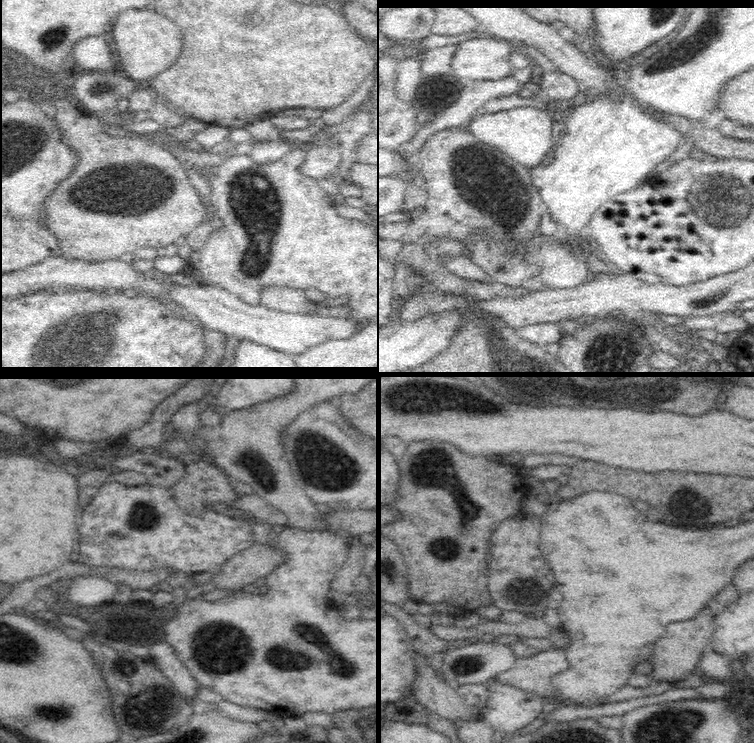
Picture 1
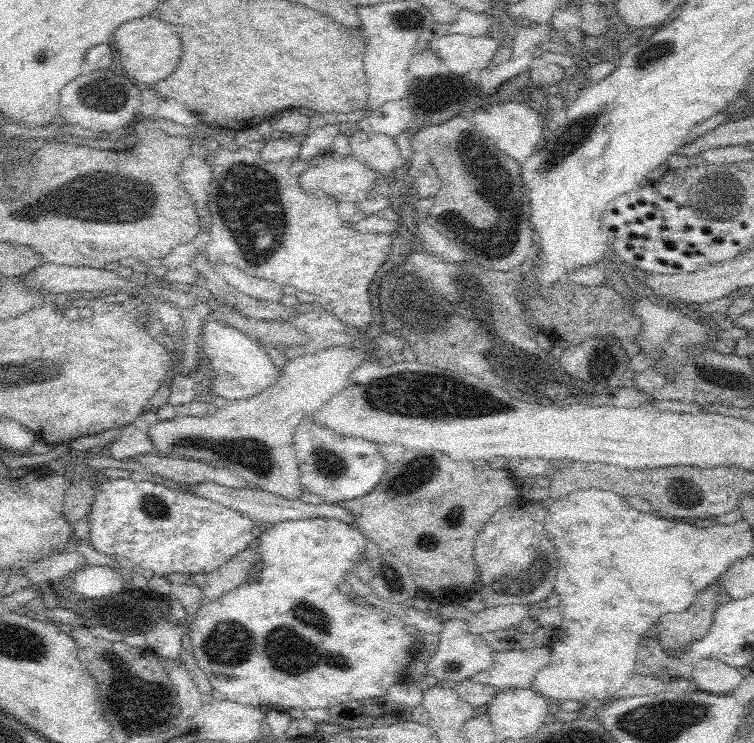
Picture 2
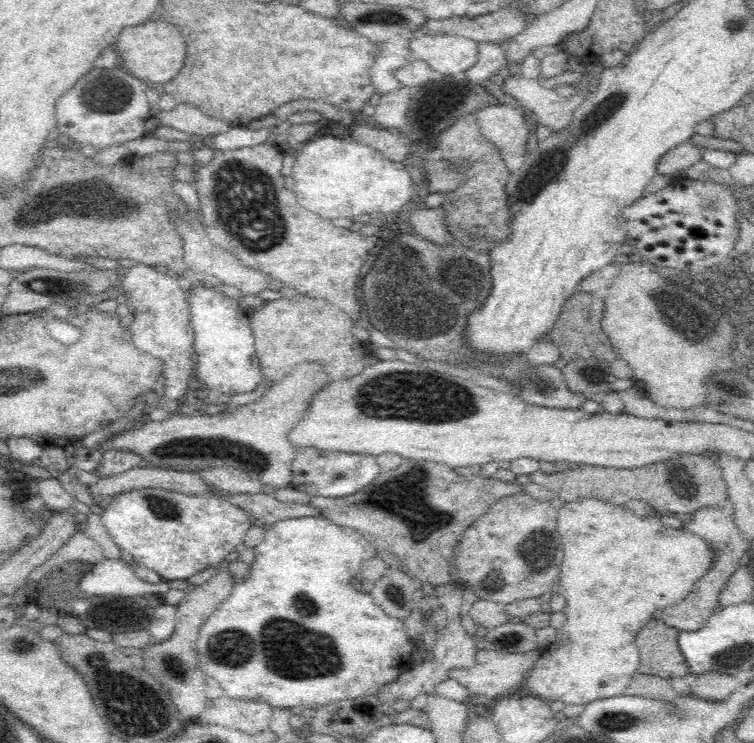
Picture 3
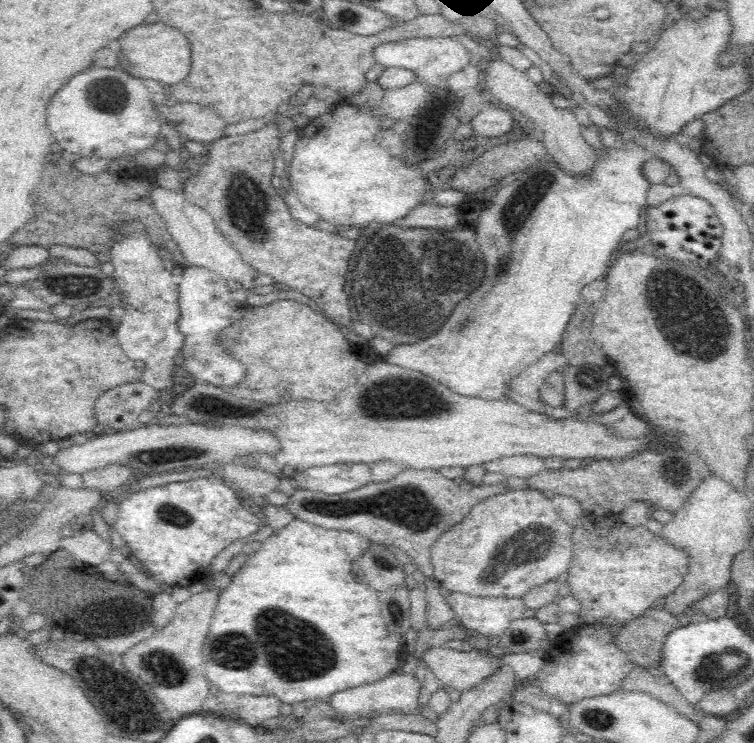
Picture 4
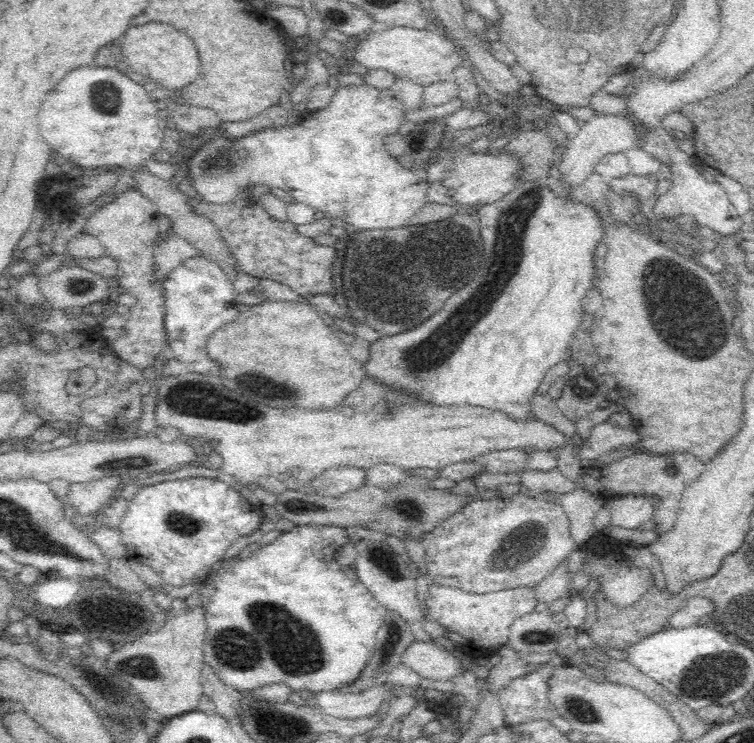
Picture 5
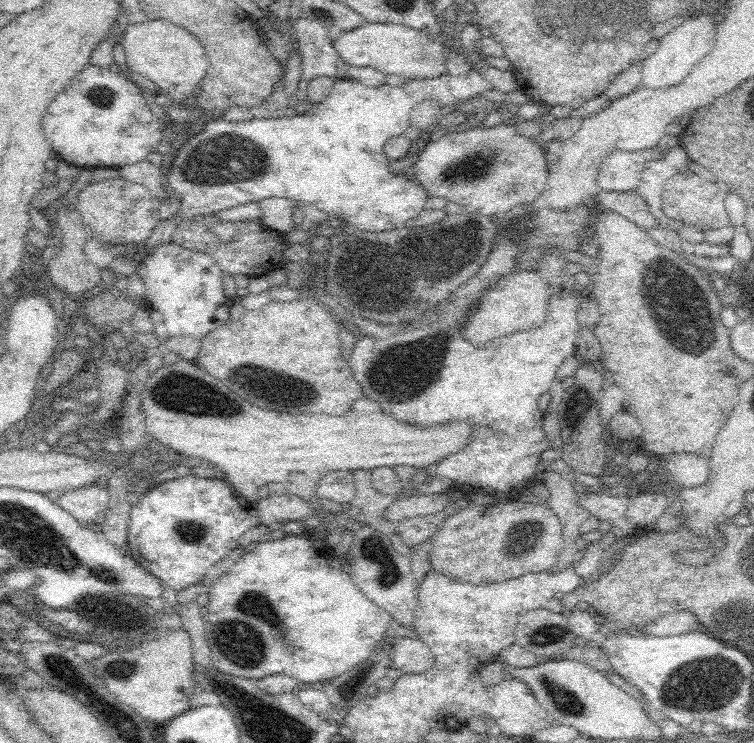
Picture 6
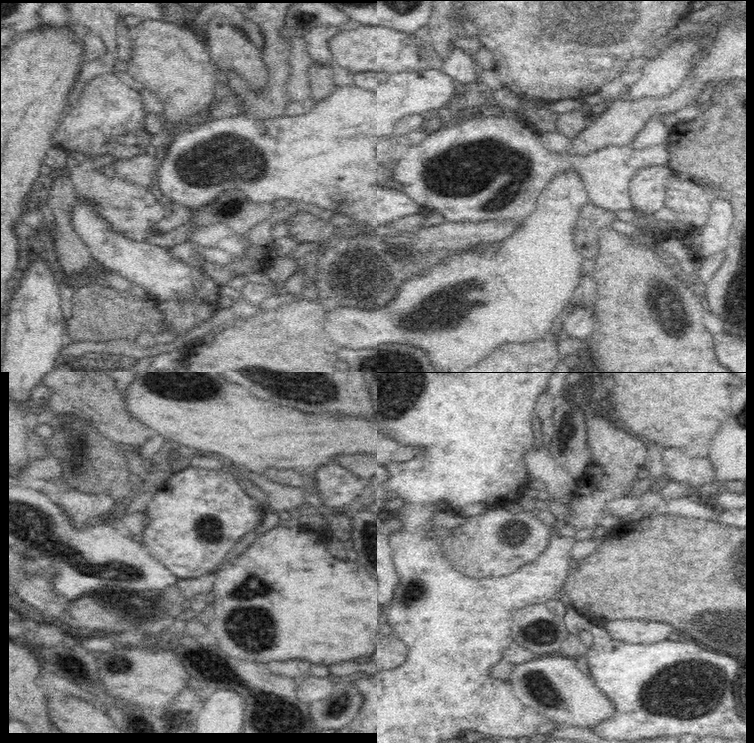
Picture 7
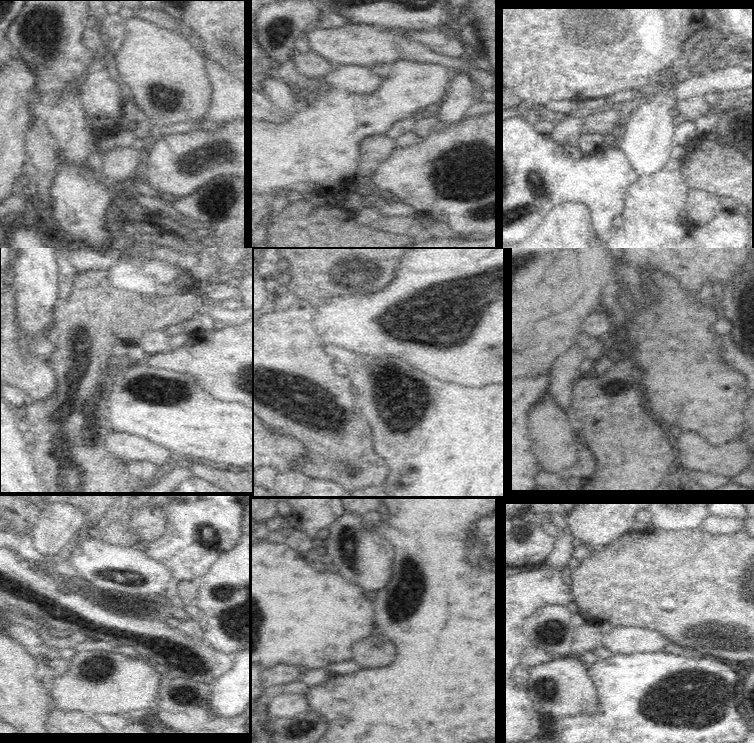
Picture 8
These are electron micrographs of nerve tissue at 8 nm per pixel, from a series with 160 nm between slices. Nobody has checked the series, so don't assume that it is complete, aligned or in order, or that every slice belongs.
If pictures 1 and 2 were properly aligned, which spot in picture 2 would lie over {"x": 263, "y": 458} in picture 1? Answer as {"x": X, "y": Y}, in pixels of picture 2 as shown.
{"x": 265, "y": 451}

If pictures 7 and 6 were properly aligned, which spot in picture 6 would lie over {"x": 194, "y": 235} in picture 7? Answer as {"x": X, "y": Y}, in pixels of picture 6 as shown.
{"x": 193, "y": 232}

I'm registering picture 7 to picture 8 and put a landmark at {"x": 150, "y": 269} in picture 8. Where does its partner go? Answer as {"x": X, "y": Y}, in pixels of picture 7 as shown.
{"x": 150, "y": 276}

